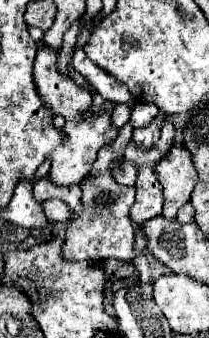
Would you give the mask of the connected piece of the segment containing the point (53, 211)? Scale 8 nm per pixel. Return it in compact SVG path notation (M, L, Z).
M49 199L49 201L45 201L43 203L43 213L47 215L49 223L69 223L69 221L75 219L75 213L61 199Z

